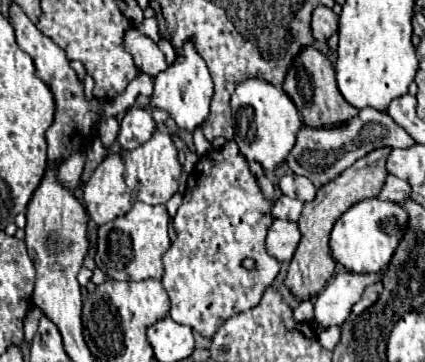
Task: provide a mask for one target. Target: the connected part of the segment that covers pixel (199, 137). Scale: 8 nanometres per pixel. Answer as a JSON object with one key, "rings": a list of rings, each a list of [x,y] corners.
{"rings":[[[197,126],[197,128],[193,130],[193,142],[195,142],[195,148],[197,148],[197,156],[205,156],[205,154],[211,150],[211,144],[209,144],[207,138],[203,136],[201,126]]]}

